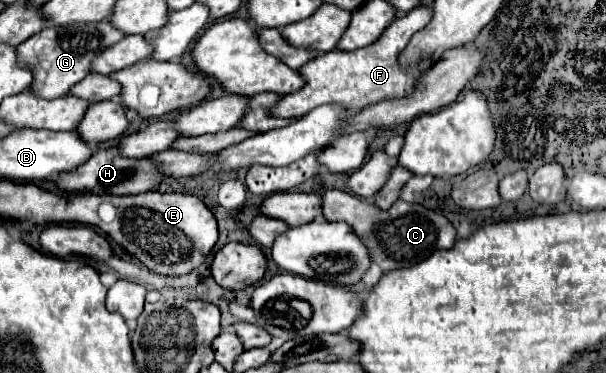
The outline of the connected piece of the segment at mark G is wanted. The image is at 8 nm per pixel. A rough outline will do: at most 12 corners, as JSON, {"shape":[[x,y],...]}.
{"shape":[[108,20],[46,26],[18,46],[34,96],[58,98],[122,40]]}

